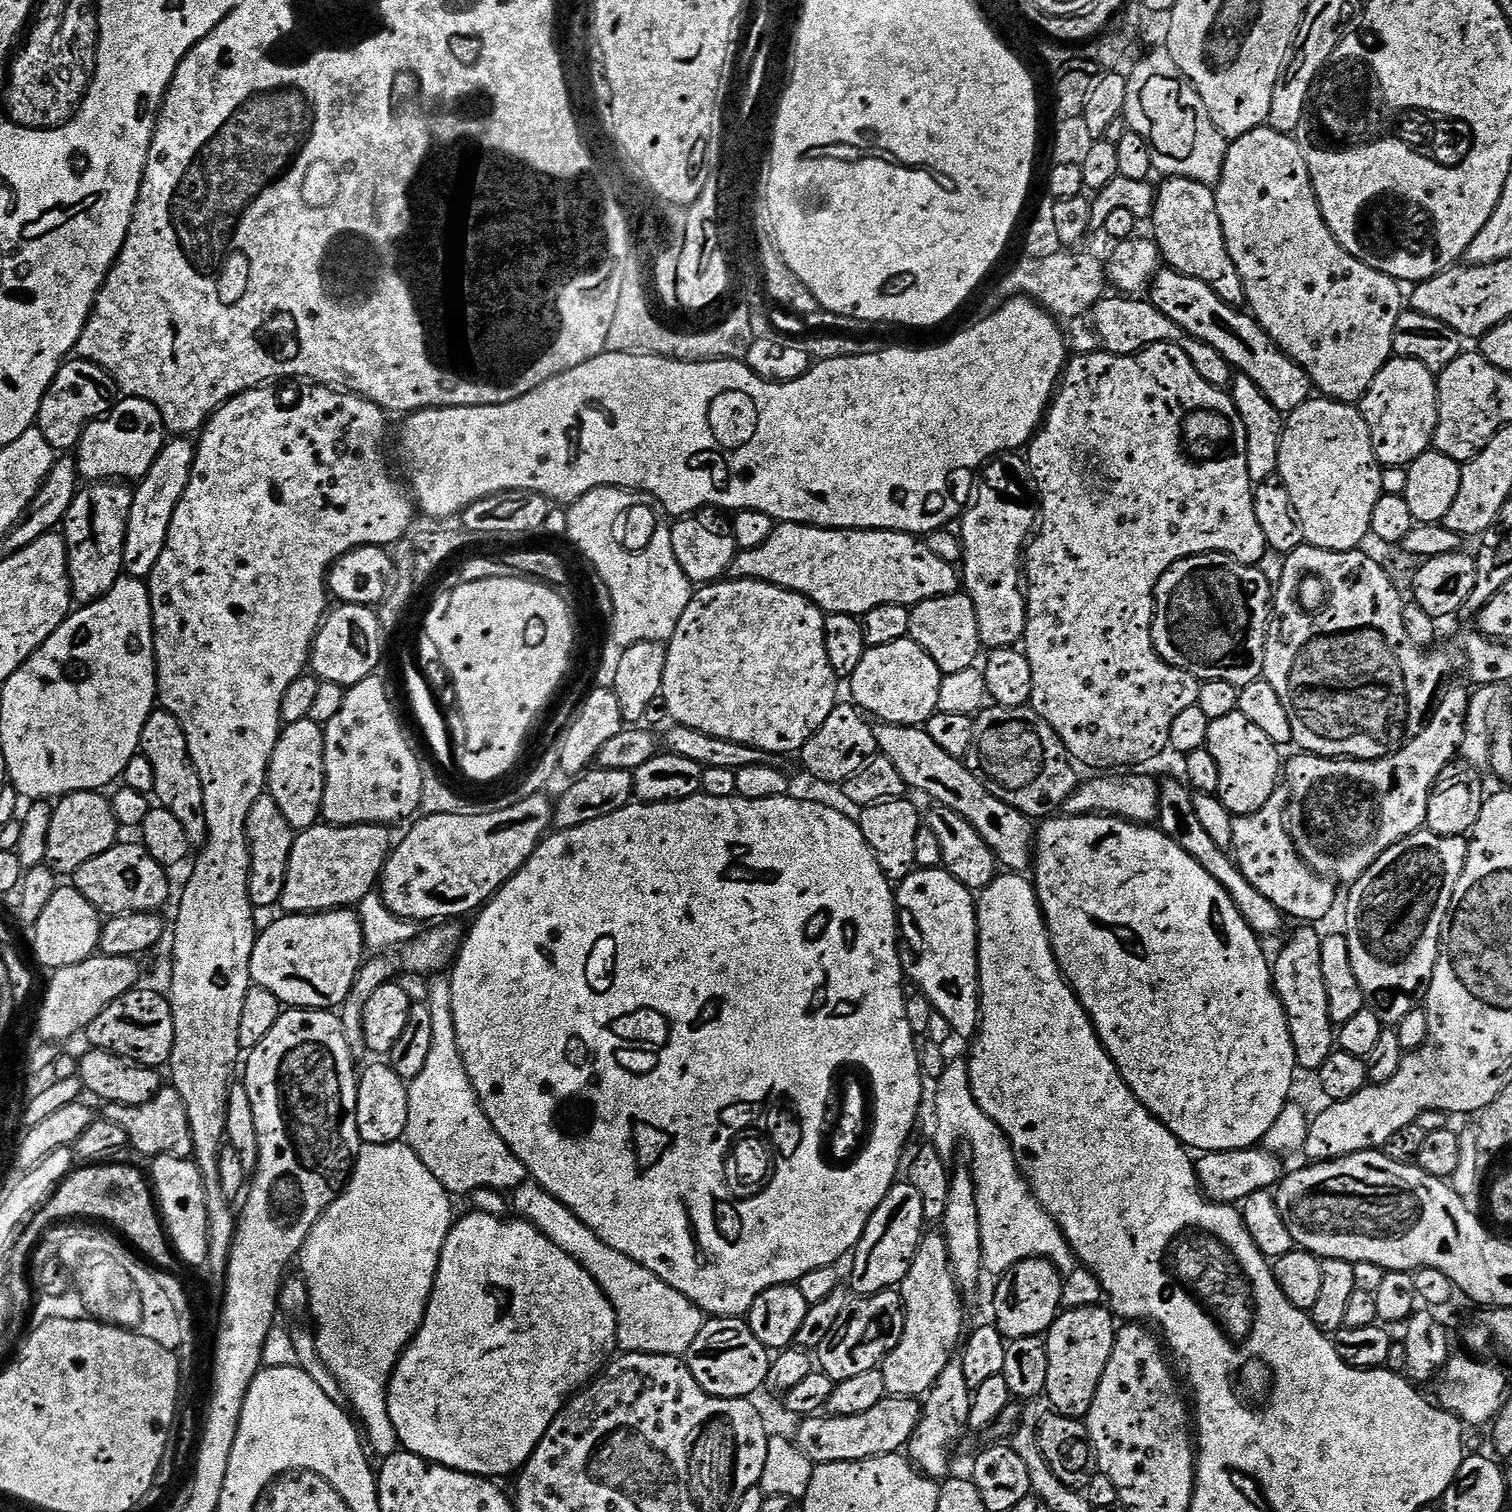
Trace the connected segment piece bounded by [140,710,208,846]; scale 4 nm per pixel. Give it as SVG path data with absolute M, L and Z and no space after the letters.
M154 710L142 730L140 752L150 758L150 766L154 766L154 796L155 799L160 799L157 800L159 807L170 810L170 814L174 814L174 818L182 822L186 838L190 838L194 846L202 846L208 840L202 782L198 778L198 770L192 765L186 734L178 718L166 711Z

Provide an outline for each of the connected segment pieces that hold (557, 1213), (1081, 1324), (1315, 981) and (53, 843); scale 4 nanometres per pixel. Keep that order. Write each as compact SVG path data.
M529 1178L521 1182L518 1187L512 1189L510 1199L512 1199L512 1208L516 1211L513 1213L519 1219L527 1220L543 1236L550 1238L550 1242L554 1242L554 1246L566 1250L566 1254L573 1256L598 1282L598 1286L608 1296L612 1309L616 1311L616 1338L619 1347L625 1353L645 1352L651 1356L679 1357L688 1353L694 1338L698 1338L706 1319L705 1313L700 1311L697 1304L687 1300L681 1292L674 1290L666 1282L662 1282L653 1272L646 1270L638 1262L626 1258L626 1254L618 1254L618 1250L606 1246L606 1242L602 1242L602 1238L598 1238L598 1234L594 1234L594 1230L590 1230L584 1225L565 1204L558 1202L558 1198L554 1198L554 1194L550 1194L543 1185L535 1180Z
M1099 1304L1094 1307L1078 1307L1061 1311L1055 1322L1048 1328L1045 1335L1047 1346L1047 1386L1045 1388L1046 1400L1054 1406L1053 1411L1057 1415L1083 1419L1087 1417L1092 1405L1094 1394L1097 1392L1098 1382L1102 1373L1106 1370L1106 1364L1113 1353L1114 1342L1118 1324L1112 1310Z
M1312 926L1297 928L1300 929L1289 938L1280 957L1274 960L1272 983L1288 1016L1288 1028L1297 1065L1306 1070L1319 1070L1322 1062L1326 1062L1326 1058L1330 1058L1337 1047L1338 1036L1330 1018L1326 982L1322 978L1321 933L1316 933Z
M103 791L72 792L55 801L50 822L47 863L56 873L75 874L83 864L90 862L90 858L106 854L106 850L118 842L119 836L116 835L121 835L122 829L116 822L111 799L104 795Z

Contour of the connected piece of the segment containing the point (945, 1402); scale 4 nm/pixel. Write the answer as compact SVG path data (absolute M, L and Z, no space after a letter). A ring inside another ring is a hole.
M954 1358L948 1363L946 1370L938 1374L934 1386L923 1397L920 1425L916 1427L911 1440L908 1441L906 1452L912 1463L925 1476L930 1476L937 1482L943 1481L949 1475L948 1459L952 1456L952 1443L968 1428L972 1395L973 1389L968 1387L966 1374L962 1371L962 1362Z

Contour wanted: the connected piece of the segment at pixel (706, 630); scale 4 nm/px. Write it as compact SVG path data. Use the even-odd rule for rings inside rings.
M724 578L693 591L690 606L666 647L662 704L676 724L702 730L714 738L748 744L769 754L799 753L805 742L836 708L838 677L826 658L825 613L805 596L761 580Z

